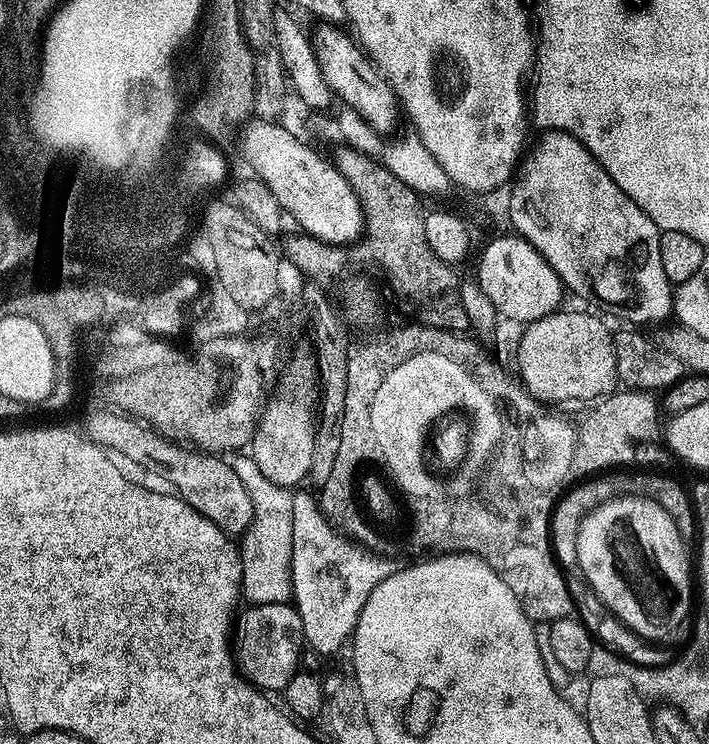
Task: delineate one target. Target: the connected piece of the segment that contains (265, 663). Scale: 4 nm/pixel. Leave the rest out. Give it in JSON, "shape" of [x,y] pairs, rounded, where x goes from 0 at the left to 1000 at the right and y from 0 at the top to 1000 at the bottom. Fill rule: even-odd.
{"shape":[[[410,810],[346,817],[344,829],[341,823],[336,833],[337,897],[362,925],[378,933],[394,931],[426,898],[426,883],[432,875],[426,831]]]}

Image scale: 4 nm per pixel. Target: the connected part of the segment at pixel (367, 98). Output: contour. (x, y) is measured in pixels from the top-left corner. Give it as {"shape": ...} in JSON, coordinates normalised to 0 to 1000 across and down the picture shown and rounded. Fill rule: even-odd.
{"shape":[[[468,30],[453,34],[437,48],[440,71],[446,74],[454,105],[460,105],[470,130],[475,136],[481,134],[481,141],[502,149],[530,179],[546,180],[544,177],[556,176],[559,160],[566,160],[567,147],[553,117],[539,106],[530,87],[519,79],[513,66],[489,42],[485,44],[480,35]]]}

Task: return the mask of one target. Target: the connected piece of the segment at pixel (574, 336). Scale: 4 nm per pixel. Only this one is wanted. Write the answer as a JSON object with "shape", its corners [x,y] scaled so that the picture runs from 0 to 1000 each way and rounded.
{"shape":[[[786,417],[777,419],[770,427],[759,427],[753,434],[743,437],[736,449],[735,458],[731,460],[725,472],[725,480],[728,480],[728,495],[731,499],[731,509],[743,523],[743,531],[753,535],[757,532],[757,539],[770,540],[764,538],[774,538],[774,544],[779,546],[795,546],[800,538],[841,538],[845,539],[859,531],[870,520],[872,512],[869,508],[869,483],[866,481],[866,473],[863,470],[863,452],[860,446],[852,442],[852,435],[841,425],[828,425],[824,419],[795,419],[797,417]]]}

